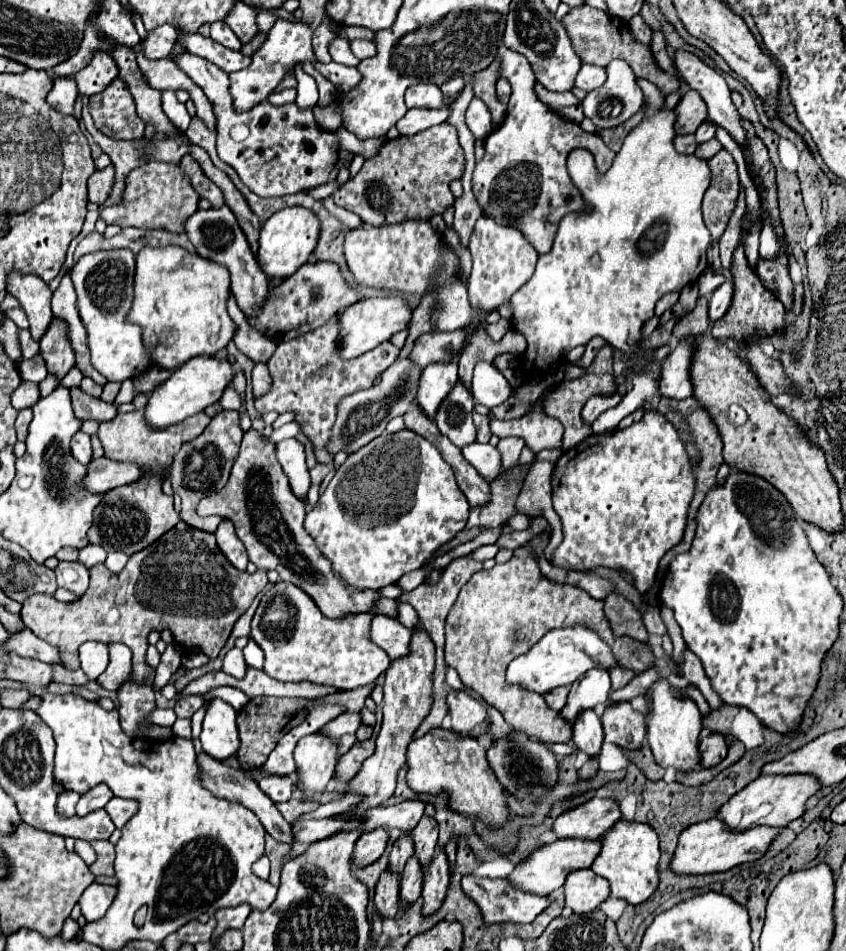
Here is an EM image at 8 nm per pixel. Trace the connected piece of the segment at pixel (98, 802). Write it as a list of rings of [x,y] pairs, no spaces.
[[[96,785],[94,789],[90,789],[88,793],[84,793],[76,805],[76,815],[84,817],[92,811],[98,811],[98,809],[104,809],[106,803],[110,801],[112,797],[112,791],[106,787],[106,785]]]

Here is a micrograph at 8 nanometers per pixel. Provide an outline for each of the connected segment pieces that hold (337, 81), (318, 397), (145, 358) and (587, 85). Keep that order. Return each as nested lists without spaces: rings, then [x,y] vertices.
[[[332,61],[327,64],[316,63],[316,69],[324,77],[328,77],[338,91],[350,91],[350,87],[356,87],[360,83],[360,73],[354,67],[346,67]]]
[[[338,315],[330,323],[308,331],[306,335],[298,335],[286,343],[280,343],[272,359],[268,361],[268,369],[272,375],[272,391],[256,399],[256,409],[260,413],[276,411],[276,413],[294,413],[294,421],[300,425],[300,431],[312,441],[314,455],[318,463],[332,463],[332,453],[328,451],[332,419],[336,417],[338,399],[348,393],[356,393],[360,389],[370,389],[374,381],[398,359],[400,349],[392,343],[382,343],[374,351],[366,353],[358,359],[340,359],[338,355]]]
[[[130,249],[96,251],[80,257],[70,273],[78,295],[78,313],[88,333],[92,365],[108,381],[136,379],[152,365],[140,335],[142,329],[126,319],[134,301],[134,263]]]
[[[582,65],[578,77],[576,77],[576,87],[584,91],[594,91],[606,83],[606,69],[596,67],[596,65]]]

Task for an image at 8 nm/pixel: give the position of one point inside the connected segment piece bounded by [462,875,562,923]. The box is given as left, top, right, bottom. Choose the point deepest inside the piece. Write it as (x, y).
(498, 899)

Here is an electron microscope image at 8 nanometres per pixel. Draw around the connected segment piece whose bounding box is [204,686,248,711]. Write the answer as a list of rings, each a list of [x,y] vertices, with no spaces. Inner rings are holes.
[[[223,686],[210,690],[204,695],[204,700],[210,699],[222,699],[222,701],[228,701],[234,705],[236,711],[240,711],[246,703],[248,703],[248,697],[240,691],[238,688]]]

